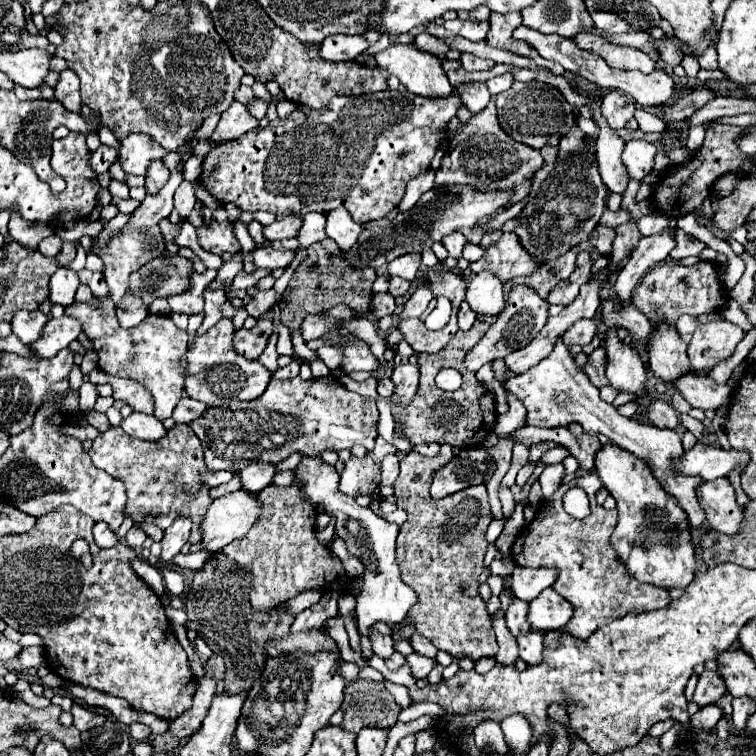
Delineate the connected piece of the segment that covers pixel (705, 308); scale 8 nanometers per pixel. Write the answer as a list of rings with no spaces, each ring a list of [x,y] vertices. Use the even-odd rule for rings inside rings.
[[[699,261],[693,267],[683,267],[679,263],[663,263],[659,267],[653,267],[639,283],[633,295],[633,305],[647,315],[647,319],[657,323],[669,323],[675,325],[675,321],[683,315],[703,315],[703,313],[715,313],[725,307],[729,301],[727,291],[723,283],[719,281],[719,267],[713,261]]]

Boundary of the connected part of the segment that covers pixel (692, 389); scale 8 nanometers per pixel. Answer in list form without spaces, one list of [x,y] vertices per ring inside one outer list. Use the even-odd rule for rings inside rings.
[[[691,371],[683,375],[679,381],[675,381],[673,387],[691,403],[691,407],[699,407],[703,411],[717,411],[721,407],[727,407],[731,399],[729,385],[717,385],[707,375],[697,377]]]

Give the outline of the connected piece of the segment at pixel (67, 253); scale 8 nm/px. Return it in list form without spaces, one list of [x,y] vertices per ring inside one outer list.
[[[63,243],[63,249],[61,249],[59,255],[57,255],[59,265],[65,267],[65,265],[69,265],[73,259],[75,259],[75,245],[73,245],[73,243]]]

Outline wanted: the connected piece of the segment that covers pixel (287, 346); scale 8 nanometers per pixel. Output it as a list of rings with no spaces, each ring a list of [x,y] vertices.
[[[279,324],[278,326],[278,341],[276,344],[276,351],[279,355],[290,356],[299,364],[302,363],[302,359],[294,352],[291,332],[283,324]]]

